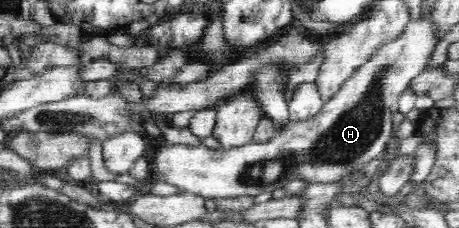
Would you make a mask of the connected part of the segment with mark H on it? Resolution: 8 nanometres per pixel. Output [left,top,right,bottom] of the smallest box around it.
[151,16,437,198]

